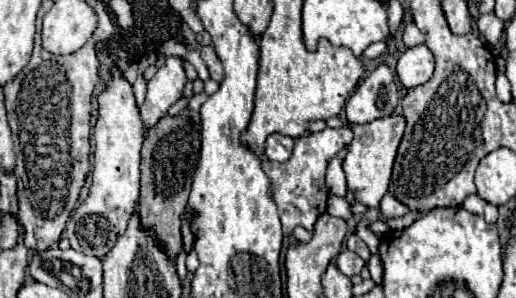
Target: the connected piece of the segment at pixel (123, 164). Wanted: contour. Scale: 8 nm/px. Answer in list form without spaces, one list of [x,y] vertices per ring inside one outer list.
[[[112,71],[112,81],[98,97],[98,105],[100,115],[94,129],[94,181],[86,201],[68,219],[64,235],[70,239],[70,247],[74,251],[102,259],[126,231],[128,219],[136,211],[140,197],[140,149],[144,123],[134,101],[132,85],[122,77],[120,71]]]

